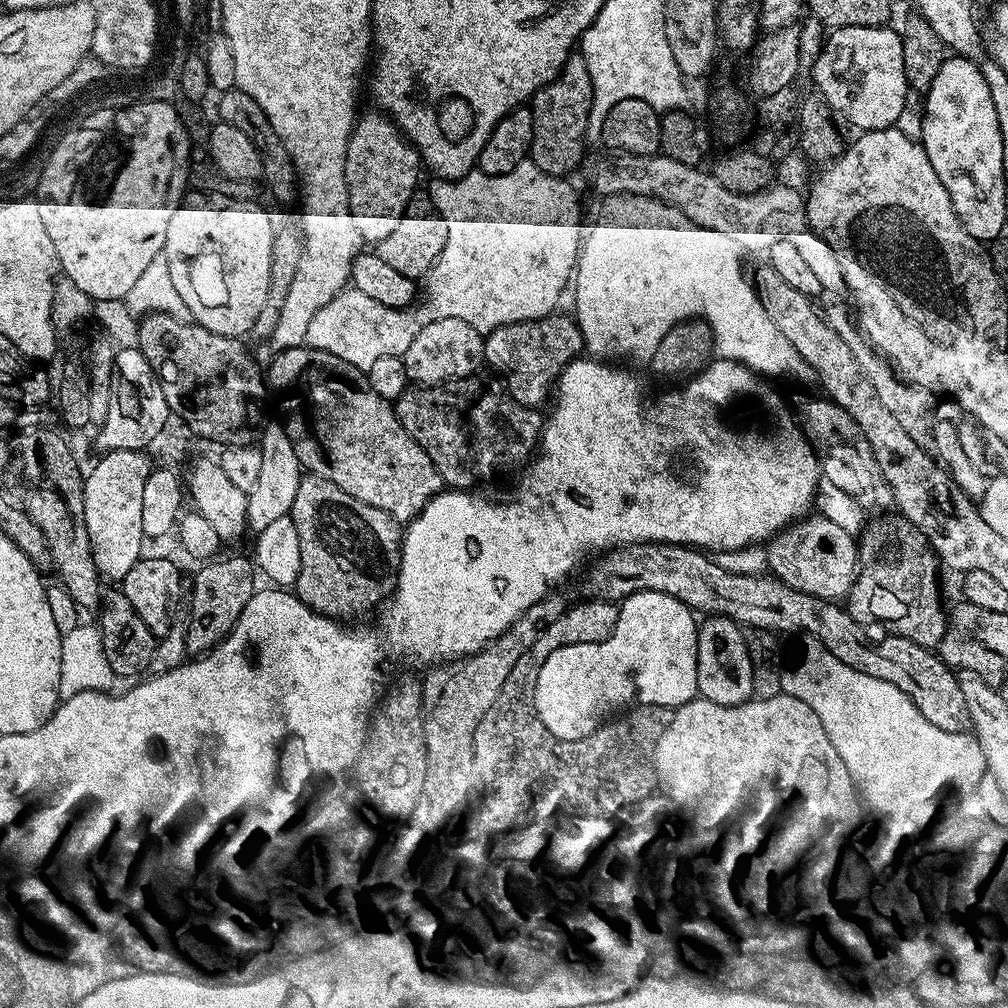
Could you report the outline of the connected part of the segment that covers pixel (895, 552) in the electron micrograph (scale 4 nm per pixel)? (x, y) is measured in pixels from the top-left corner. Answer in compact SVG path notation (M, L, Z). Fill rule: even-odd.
M880 514L877 520L869 519L863 532L858 536L856 549L856 581L846 597L848 613L862 626L869 626L877 620L888 627L887 631L894 636L910 638L910 642L918 642L918 646L939 649L940 639L946 627L945 613L940 613L940 584L936 581L938 561L932 551L928 539L913 526L905 516L899 514Z

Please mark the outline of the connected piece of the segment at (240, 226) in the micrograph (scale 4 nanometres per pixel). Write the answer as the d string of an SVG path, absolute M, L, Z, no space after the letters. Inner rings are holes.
M213 195L211 199L196 200L193 204L184 202L174 210L174 218L170 218L170 227L166 230L162 255L170 266L170 279L174 281L178 294L182 294L182 302L186 302L192 320L214 334L240 338L251 333L270 286L269 209L228 204L228 196Z

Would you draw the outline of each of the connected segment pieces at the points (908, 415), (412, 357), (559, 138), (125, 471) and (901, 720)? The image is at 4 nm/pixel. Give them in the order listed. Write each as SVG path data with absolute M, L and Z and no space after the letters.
M832 308L829 312L826 312L828 325L840 335L842 342L846 342L846 346L854 354L858 366L862 366L862 374L866 374L866 378L870 378L870 383L874 385L879 400L890 409L890 414L894 414L894 418L898 418L898 423L905 428L906 434L910 434L910 438L914 438L914 442L918 442L918 446L931 449L932 425L938 416L938 413L936 413L937 397L916 384L908 384L905 380L901 380L892 371L891 364L864 339L858 331L853 317L849 316L840 308Z
M442 318L422 326L410 350L402 357L409 381L416 386L444 384L448 380L461 380L481 371L484 364L484 336L474 326L458 318Z
M579 54L569 56L562 70L546 86L536 91L530 101L534 118L534 138L530 159L532 163L551 176L571 177L586 150L585 140L588 115L592 109L594 86L590 82L590 66Z
M134 450L104 452L103 455L101 455L101 460L98 461L92 469L87 469L84 477L84 517L86 518L86 534L90 534L90 550L94 558L94 566L100 571L100 575L105 581L116 580L116 582L123 582L126 578L126 574L130 574L130 570L134 567L134 562L138 562L142 559L142 553L145 551L143 548L144 543L146 543L146 537L142 530L142 489L146 487L146 478L150 478L154 467L153 461L148 461L148 454L149 453L144 450L139 452L135 452Z
M809 639L807 643L800 652L800 661L785 667L782 674L783 695L806 702L806 706L818 714L826 730L826 738L834 742L842 762L846 762L846 772L850 774L855 791L867 807L869 804L880 815L886 827L893 828L888 830L897 837L919 837L937 823L940 807L951 792L956 796L968 797L975 793L988 771L982 746L975 735L940 730L934 722L928 722L922 716L922 710L918 710L912 699L898 690L898 686L890 686L890 682L882 682L882 678L870 678L870 674L850 670L846 662L838 662L838 658L834 658L834 654L830 654L830 650L826 650L817 640Z

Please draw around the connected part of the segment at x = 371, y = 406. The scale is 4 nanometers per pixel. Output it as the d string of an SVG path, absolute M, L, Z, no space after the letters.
M307 346L288 348L284 352L276 352L273 357L272 365L266 368L266 384L271 391L273 388L274 391L284 395L284 408L288 411L288 420L286 419L288 437L298 454L301 465L309 473L325 476L327 480L334 482L334 486L346 490L346 494L350 494L350 498L358 498L358 502L366 502L366 506L374 506L378 510L390 514L398 522L413 520L442 491L445 482L438 474L434 462L430 462L430 454L426 454L426 450L422 450L422 446L418 446L418 442L414 442L414 438L410 438L410 434L406 434L402 422L398 422L395 407L378 394L374 394L374 390L368 385L367 375L361 369L342 362L342 358L334 358L334 354L326 354L322 350L314 350Z

